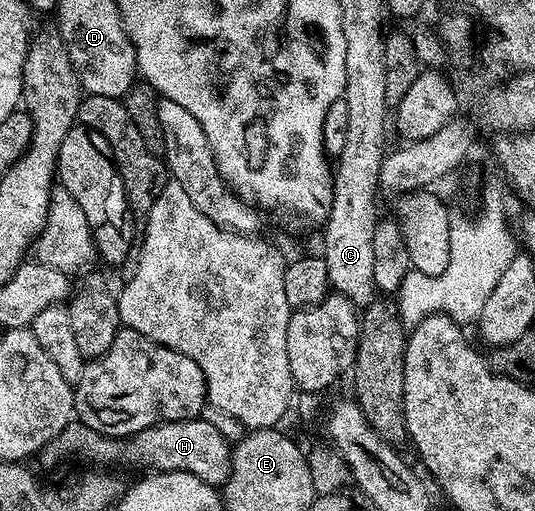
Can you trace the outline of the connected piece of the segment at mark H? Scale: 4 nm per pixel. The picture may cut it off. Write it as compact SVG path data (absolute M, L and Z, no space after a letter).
M205 417L156 423L153 427L124 437L104 435L91 429L86 423L74 421L68 423L56 439L44 448L43 455L49 459L61 459L64 455L82 455L93 462L90 464L100 465L105 469L149 467L145 469L152 469L154 472L182 471L191 473L191 477L199 477L199 481L207 481L207 485L221 489L229 480L233 447L225 440L224 433L215 424L208 423Z

